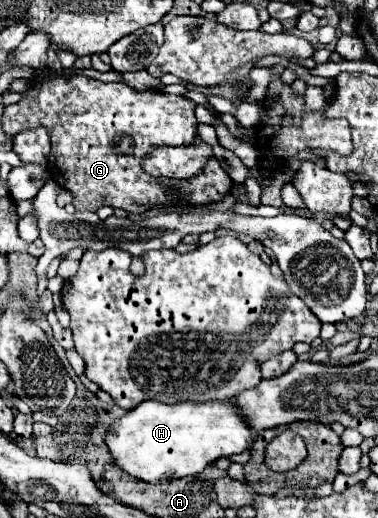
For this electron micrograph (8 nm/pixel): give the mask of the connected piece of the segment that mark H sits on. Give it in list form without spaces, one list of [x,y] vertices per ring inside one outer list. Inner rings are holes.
[[[145,400],[111,422],[105,444],[123,472],[135,480],[153,484],[199,474],[217,458],[229,458],[251,448],[253,438],[253,430],[229,400],[211,404],[181,402],[175,406]]]

